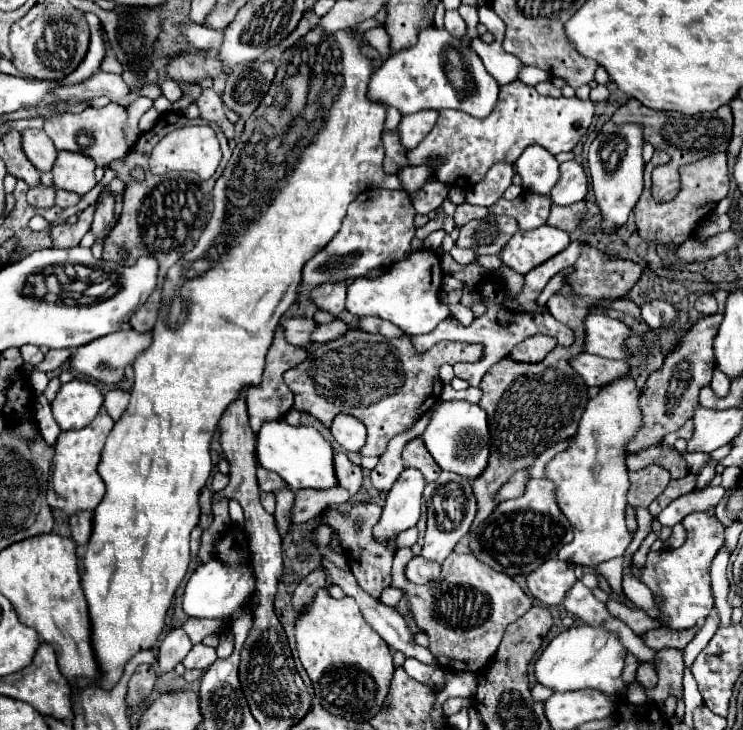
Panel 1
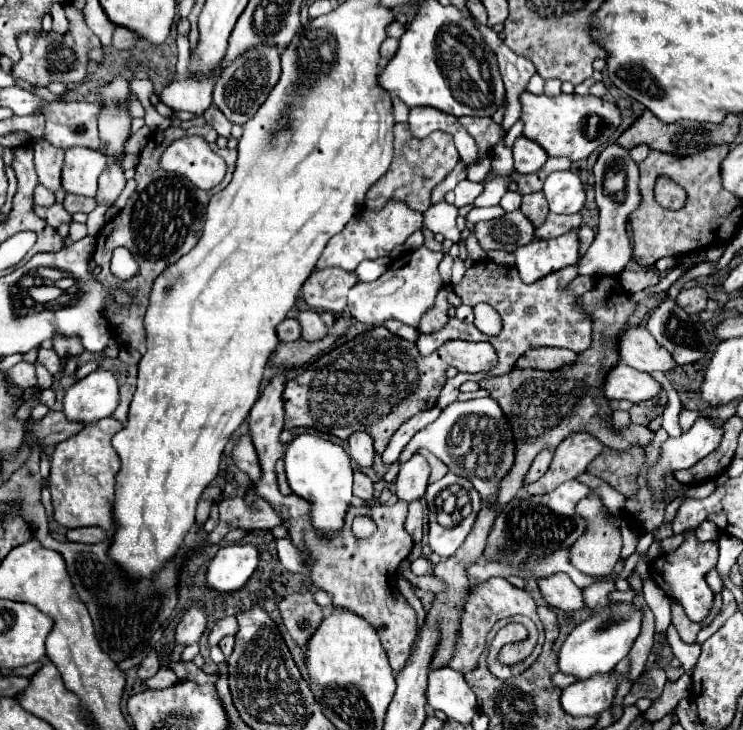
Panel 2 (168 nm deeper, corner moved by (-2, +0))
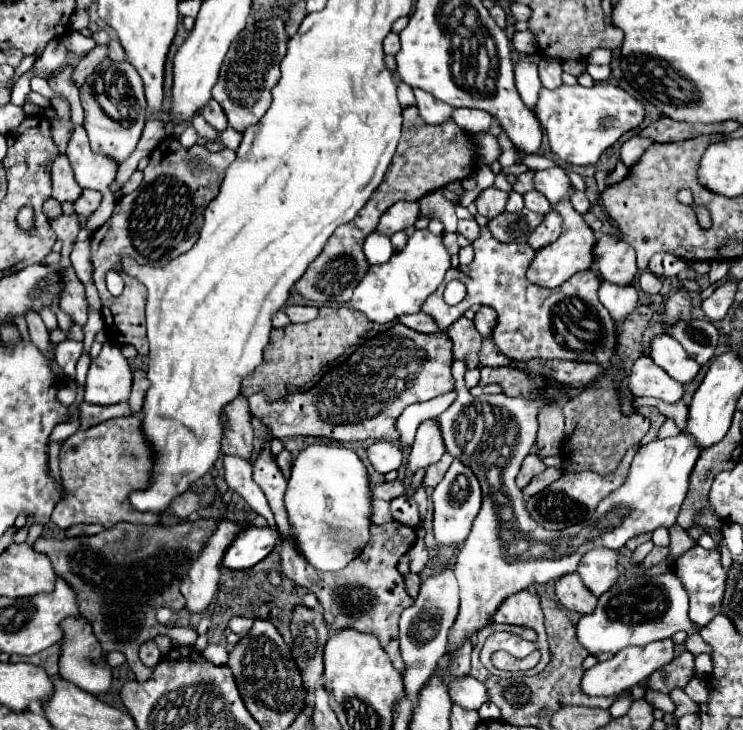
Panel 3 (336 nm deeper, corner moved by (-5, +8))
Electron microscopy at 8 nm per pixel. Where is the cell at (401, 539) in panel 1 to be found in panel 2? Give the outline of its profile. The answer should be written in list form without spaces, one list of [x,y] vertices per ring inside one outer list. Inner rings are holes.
[[[420,501],[410,503],[408,515],[405,521],[405,529],[413,538],[414,542],[419,542],[423,537],[423,510]]]

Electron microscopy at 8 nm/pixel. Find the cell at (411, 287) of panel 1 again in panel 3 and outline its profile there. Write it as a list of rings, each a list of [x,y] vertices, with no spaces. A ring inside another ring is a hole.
[[[429,229],[415,231],[407,245],[393,253],[383,265],[371,265],[367,275],[353,291],[351,307],[361,311],[373,323],[389,323],[407,313],[419,313],[425,299],[441,285],[447,269],[451,267],[451,253],[443,245],[441,235],[433,235]]]

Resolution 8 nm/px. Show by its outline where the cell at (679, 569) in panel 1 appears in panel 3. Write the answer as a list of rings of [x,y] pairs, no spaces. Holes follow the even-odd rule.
[[[699,545],[689,549],[685,555],[681,555],[673,567],[675,573],[679,573],[679,579],[683,581],[687,593],[689,593],[689,619],[695,623],[697,629],[703,629],[717,613],[721,607],[723,591],[725,591],[725,571],[721,567],[721,557],[719,551],[707,551]]]

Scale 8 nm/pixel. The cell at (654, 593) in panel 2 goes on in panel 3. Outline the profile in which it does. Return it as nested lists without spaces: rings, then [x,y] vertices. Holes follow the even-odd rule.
[[[671,639],[665,641],[653,641],[647,643],[643,647],[629,647],[629,649],[621,649],[617,655],[613,655],[611,659],[597,663],[595,667],[587,669],[583,675],[583,691],[587,695],[605,695],[611,697],[615,693],[621,693],[625,689],[631,689],[633,685],[645,681],[651,673],[655,673],[657,669],[669,665],[675,659],[675,643]]]

